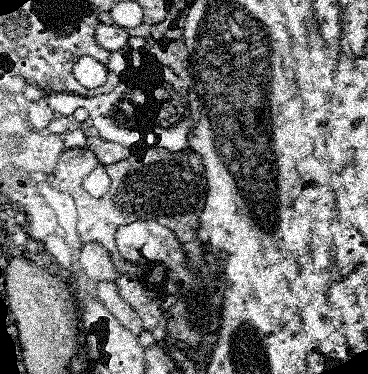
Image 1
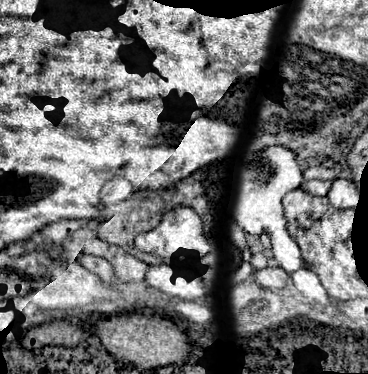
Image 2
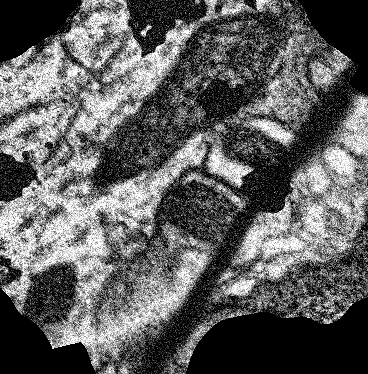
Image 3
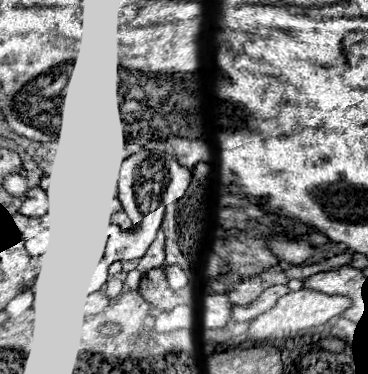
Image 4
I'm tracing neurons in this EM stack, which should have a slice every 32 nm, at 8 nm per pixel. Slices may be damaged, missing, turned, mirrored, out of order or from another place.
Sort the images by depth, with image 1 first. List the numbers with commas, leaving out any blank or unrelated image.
1, 4, 3, 2

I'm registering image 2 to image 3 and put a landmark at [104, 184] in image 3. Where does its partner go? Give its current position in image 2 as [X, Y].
[149, 144]

